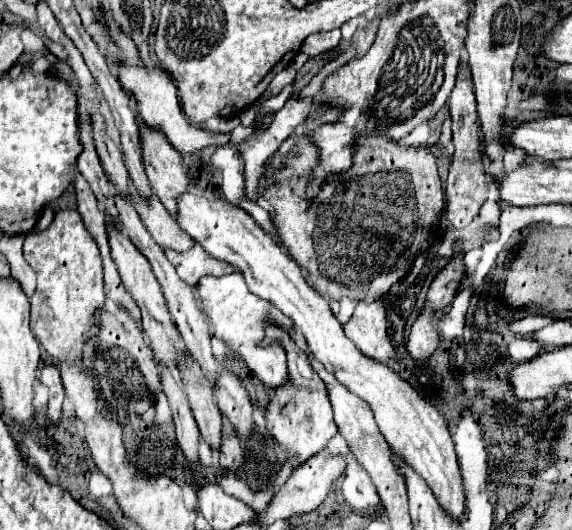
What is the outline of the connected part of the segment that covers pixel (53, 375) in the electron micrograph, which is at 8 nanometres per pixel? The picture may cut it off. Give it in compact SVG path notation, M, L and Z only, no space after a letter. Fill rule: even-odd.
M44 366L40 370L40 382L48 388L50 400L48 400L48 418L52 422L60 420L60 412L62 412L62 402L64 402L64 386L62 386L62 378L56 366Z

